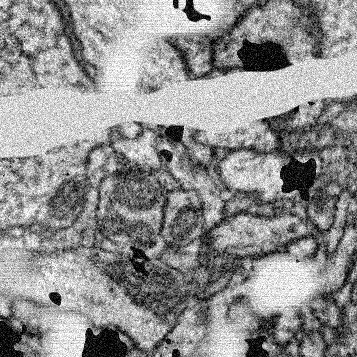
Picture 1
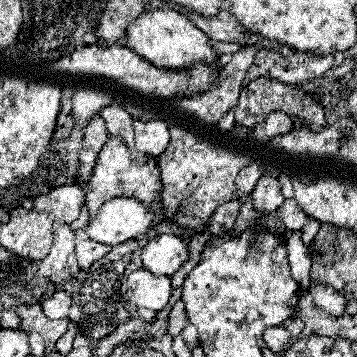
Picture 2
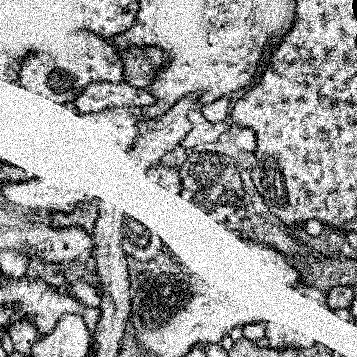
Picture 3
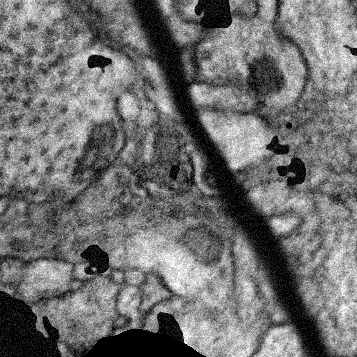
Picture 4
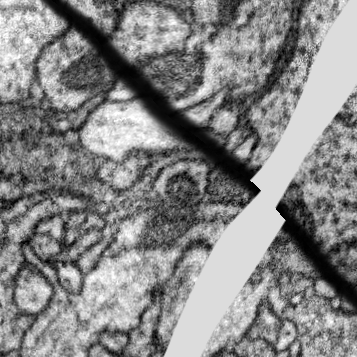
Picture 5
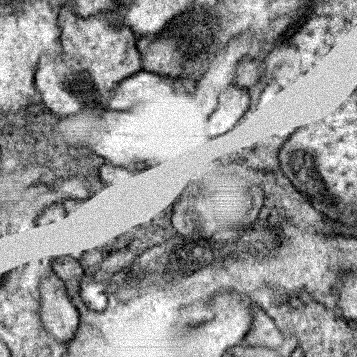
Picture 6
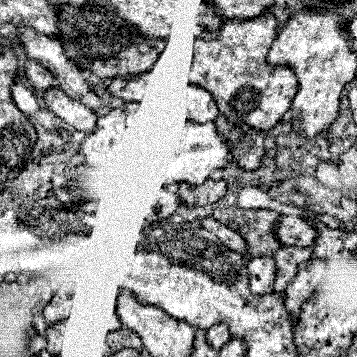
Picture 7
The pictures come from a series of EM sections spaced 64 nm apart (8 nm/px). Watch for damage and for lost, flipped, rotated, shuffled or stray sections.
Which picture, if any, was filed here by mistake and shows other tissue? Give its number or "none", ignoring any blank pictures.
2

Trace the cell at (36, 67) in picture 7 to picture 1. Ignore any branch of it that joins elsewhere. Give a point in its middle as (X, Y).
(127, 127)

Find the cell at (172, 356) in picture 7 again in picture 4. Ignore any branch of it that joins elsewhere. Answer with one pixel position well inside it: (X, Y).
(192, 255)

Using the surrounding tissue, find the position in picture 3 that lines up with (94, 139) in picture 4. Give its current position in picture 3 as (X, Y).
(277, 171)

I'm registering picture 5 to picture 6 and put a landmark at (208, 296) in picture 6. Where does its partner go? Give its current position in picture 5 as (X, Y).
(181, 272)

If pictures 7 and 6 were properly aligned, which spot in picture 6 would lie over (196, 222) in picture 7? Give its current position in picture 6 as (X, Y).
(152, 246)

